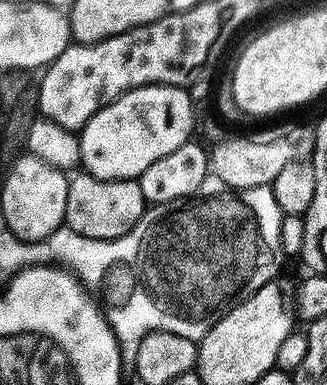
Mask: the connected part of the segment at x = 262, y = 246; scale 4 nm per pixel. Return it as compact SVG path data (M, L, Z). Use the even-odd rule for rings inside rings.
M260 186L250 190L238 190L230 193L228 196L230 198L205 198L202 202L189 200L184 204L150 205L146 209L145 215L139 220L139 224L135 224L135 228L131 228L131 232L127 232L118 238L112 238L109 242L95 240L87 236L79 236L79 232L71 229L57 230L47 240L54 249L51 253L45 254L45 264L60 264L62 267L68 268L75 275L78 283L100 303L99 309L104 315L106 322L108 322L110 329L113 330L114 337L117 338L117 347L121 350L121 358L137 358L139 344L143 340L143 336L149 334L151 330L162 330L163 332L178 334L184 338L200 340L215 325L218 318L221 318L228 310L235 308L240 302L247 300L255 292L259 292L259 288L263 288L268 282L274 281L278 277L276 275L277 258L279 259L279 251L281 249L279 228L281 227L283 215L279 204L275 204L273 187ZM61 245L65 245L65 250L60 250ZM109 297L117 298L117 302L121 306L112 306L111 303L105 302Z

